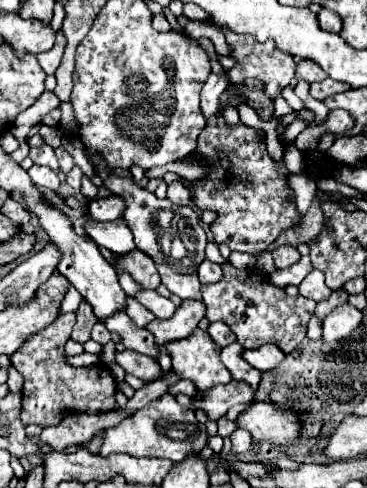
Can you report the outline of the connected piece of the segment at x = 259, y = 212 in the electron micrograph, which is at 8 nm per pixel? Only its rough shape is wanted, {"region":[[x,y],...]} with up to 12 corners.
{"region":[[206,122],[186,186],[216,244],[260,254],[300,222],[258,130]]}

